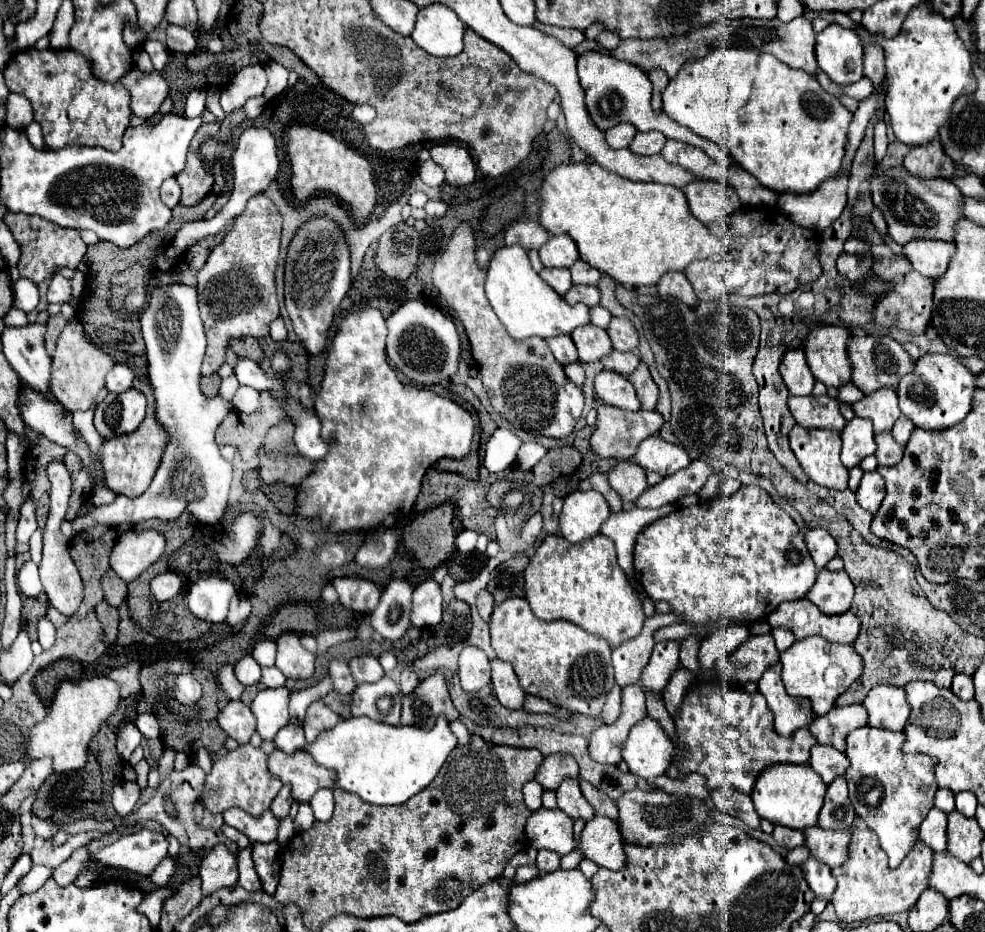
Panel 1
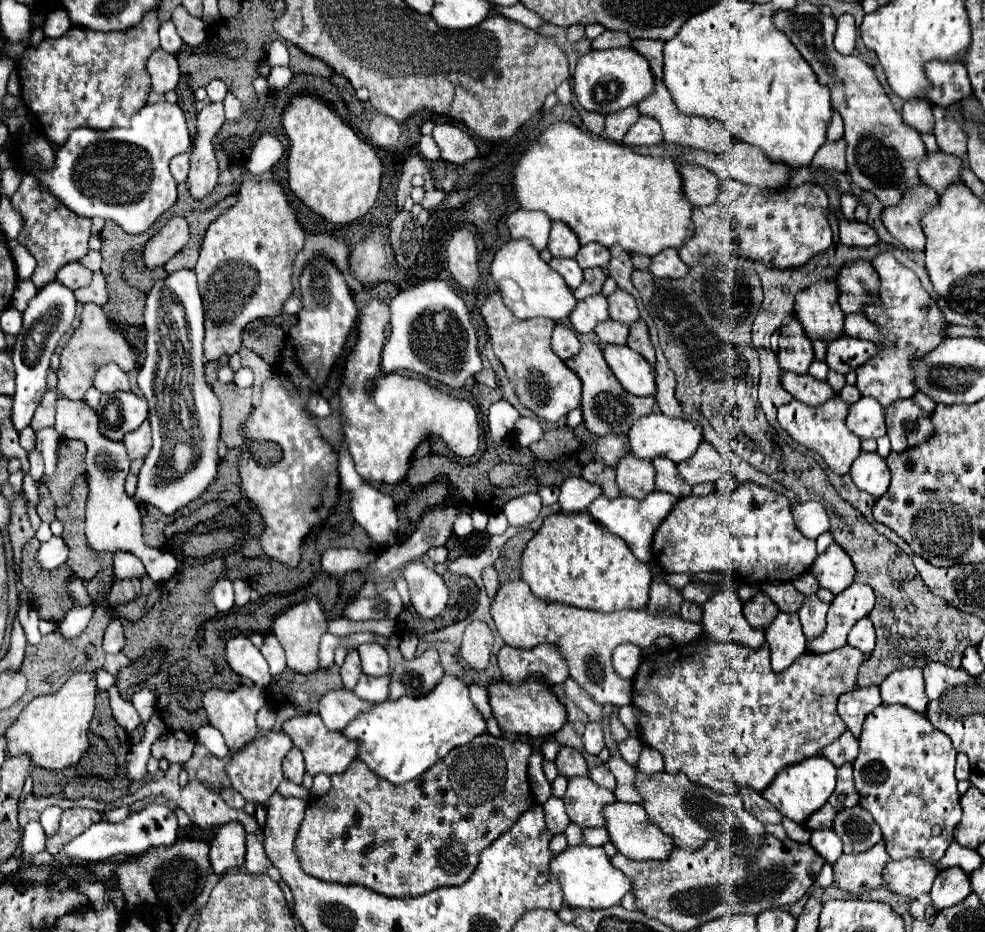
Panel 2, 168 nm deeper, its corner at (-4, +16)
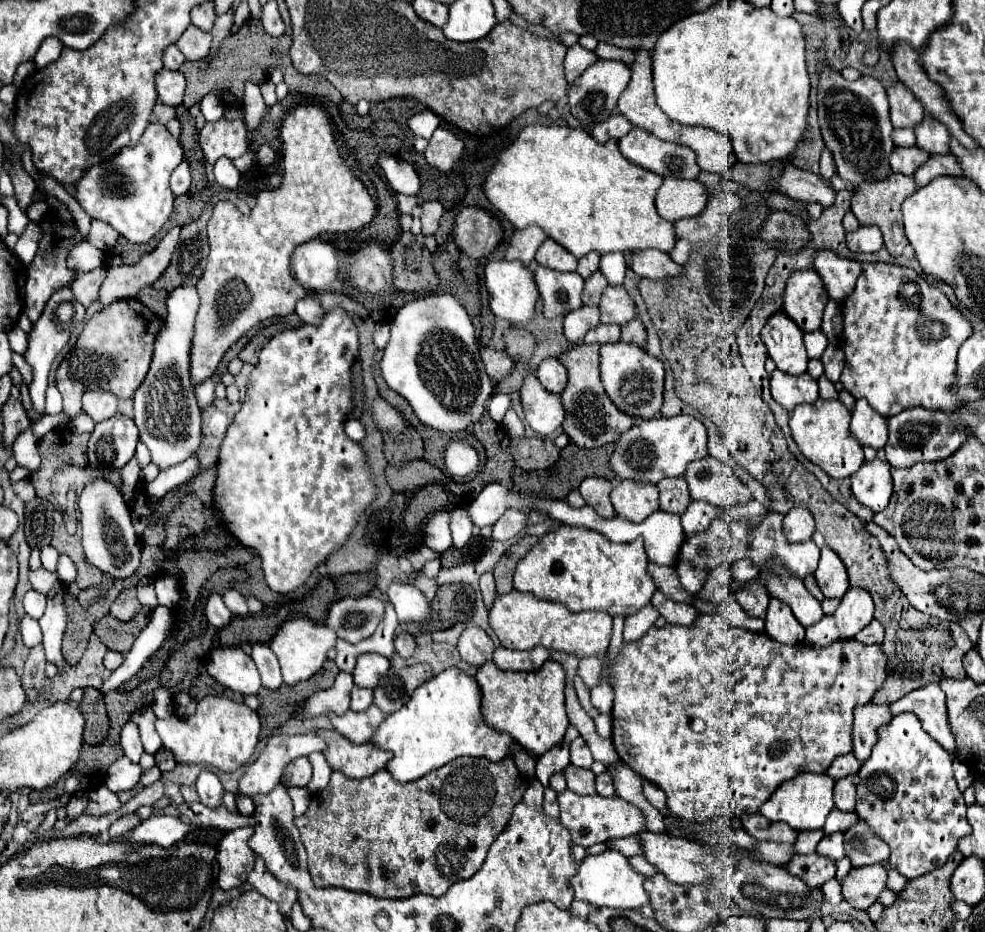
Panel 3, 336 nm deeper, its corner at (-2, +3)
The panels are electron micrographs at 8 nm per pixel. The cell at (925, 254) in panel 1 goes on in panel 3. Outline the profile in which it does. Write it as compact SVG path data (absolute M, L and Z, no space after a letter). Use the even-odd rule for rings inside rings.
M892 173L886 181L866 183L866 185L862 185L854 191L852 213L858 217L862 227L878 227L882 231L884 241L886 241L886 249L894 257L900 257L904 253L904 249L908 247L908 241L906 241L906 235L904 235L904 225L902 225L902 201L910 193L916 193L918 189L920 187L914 185L912 177Z

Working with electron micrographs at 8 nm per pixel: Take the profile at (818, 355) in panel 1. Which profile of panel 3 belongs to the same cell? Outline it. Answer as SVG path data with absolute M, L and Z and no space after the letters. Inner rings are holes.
M814 269L796 271L786 285L784 311L804 333L818 331L828 303L828 293Z

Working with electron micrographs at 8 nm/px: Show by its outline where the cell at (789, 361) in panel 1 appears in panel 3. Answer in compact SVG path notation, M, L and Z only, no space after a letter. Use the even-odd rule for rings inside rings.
M784 311L774 313L762 329L762 341L766 343L768 355L774 359L776 367L788 375L806 373L808 357L802 337L798 325L794 325Z

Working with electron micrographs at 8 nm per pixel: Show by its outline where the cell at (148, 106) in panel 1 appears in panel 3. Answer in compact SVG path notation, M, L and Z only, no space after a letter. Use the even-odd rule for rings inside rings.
M160 69L156 73L156 91L158 91L158 99L164 105L180 105L182 97L184 97L184 87L186 87L186 79L180 71L170 71L170 69Z

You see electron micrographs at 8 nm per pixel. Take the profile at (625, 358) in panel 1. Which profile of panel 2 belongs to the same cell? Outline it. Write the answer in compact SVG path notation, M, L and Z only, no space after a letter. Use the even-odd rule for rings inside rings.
M604 320L602 324L598 324L594 328L596 336L600 338L600 342L604 344L626 344L626 338L628 338L628 326L622 324L622 322L616 322L616 320Z

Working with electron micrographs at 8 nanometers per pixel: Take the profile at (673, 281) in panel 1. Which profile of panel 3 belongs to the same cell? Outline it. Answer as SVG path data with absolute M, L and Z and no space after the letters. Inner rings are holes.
M646 249L642 253L634 253L630 269L636 275L640 275L644 279L652 279L652 281L674 279L674 277L680 277L680 273L682 273L682 267L676 265L670 259L668 253L654 251L654 249Z

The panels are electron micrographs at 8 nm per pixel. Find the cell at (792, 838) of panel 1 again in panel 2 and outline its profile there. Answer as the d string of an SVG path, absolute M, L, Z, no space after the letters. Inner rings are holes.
M824 804L818 812L814 812L804 824L810 828L810 830L824 830L824 828L832 828L834 824L834 818L836 818L838 810L832 808L832 804Z

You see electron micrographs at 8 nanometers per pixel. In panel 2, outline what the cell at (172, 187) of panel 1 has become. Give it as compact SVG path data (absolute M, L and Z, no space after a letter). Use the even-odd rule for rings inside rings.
M178 154L170 164L172 176L176 182L186 182L188 176L188 154Z

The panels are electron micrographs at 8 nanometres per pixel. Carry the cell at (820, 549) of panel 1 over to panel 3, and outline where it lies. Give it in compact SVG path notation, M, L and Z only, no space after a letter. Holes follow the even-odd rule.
M794 507L784 515L784 535L790 543L802 543L812 539L816 531L814 517L802 507Z

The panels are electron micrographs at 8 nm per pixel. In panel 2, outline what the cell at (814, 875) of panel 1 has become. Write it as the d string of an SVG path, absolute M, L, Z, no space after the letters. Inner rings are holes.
M832 828L830 830L824 830L824 832L812 832L810 846L820 856L824 856L824 860L828 864L834 864L836 858L842 854L842 840L838 838L838 834Z

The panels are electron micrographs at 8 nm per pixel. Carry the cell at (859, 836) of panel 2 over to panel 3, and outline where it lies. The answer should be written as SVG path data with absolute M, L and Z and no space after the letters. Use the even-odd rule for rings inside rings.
M858 821L844 833L844 845L846 857L852 861L854 869L886 861L890 855L888 845L864 821Z

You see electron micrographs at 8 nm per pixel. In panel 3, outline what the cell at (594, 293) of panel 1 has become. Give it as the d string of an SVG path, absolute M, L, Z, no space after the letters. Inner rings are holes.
M600 271L590 275L586 279L586 285L584 285L584 291L582 291L582 305L598 305L606 287L608 287L608 281Z

